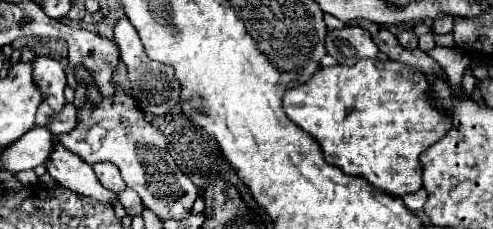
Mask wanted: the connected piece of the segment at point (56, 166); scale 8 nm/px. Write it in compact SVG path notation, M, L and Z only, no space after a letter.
M54 142L54 148L44 166L52 180L68 190L86 194L100 202L112 202L116 198L116 194L110 194L110 190L102 188L92 166L82 162L76 154L70 154L70 150L66 150L60 142Z

